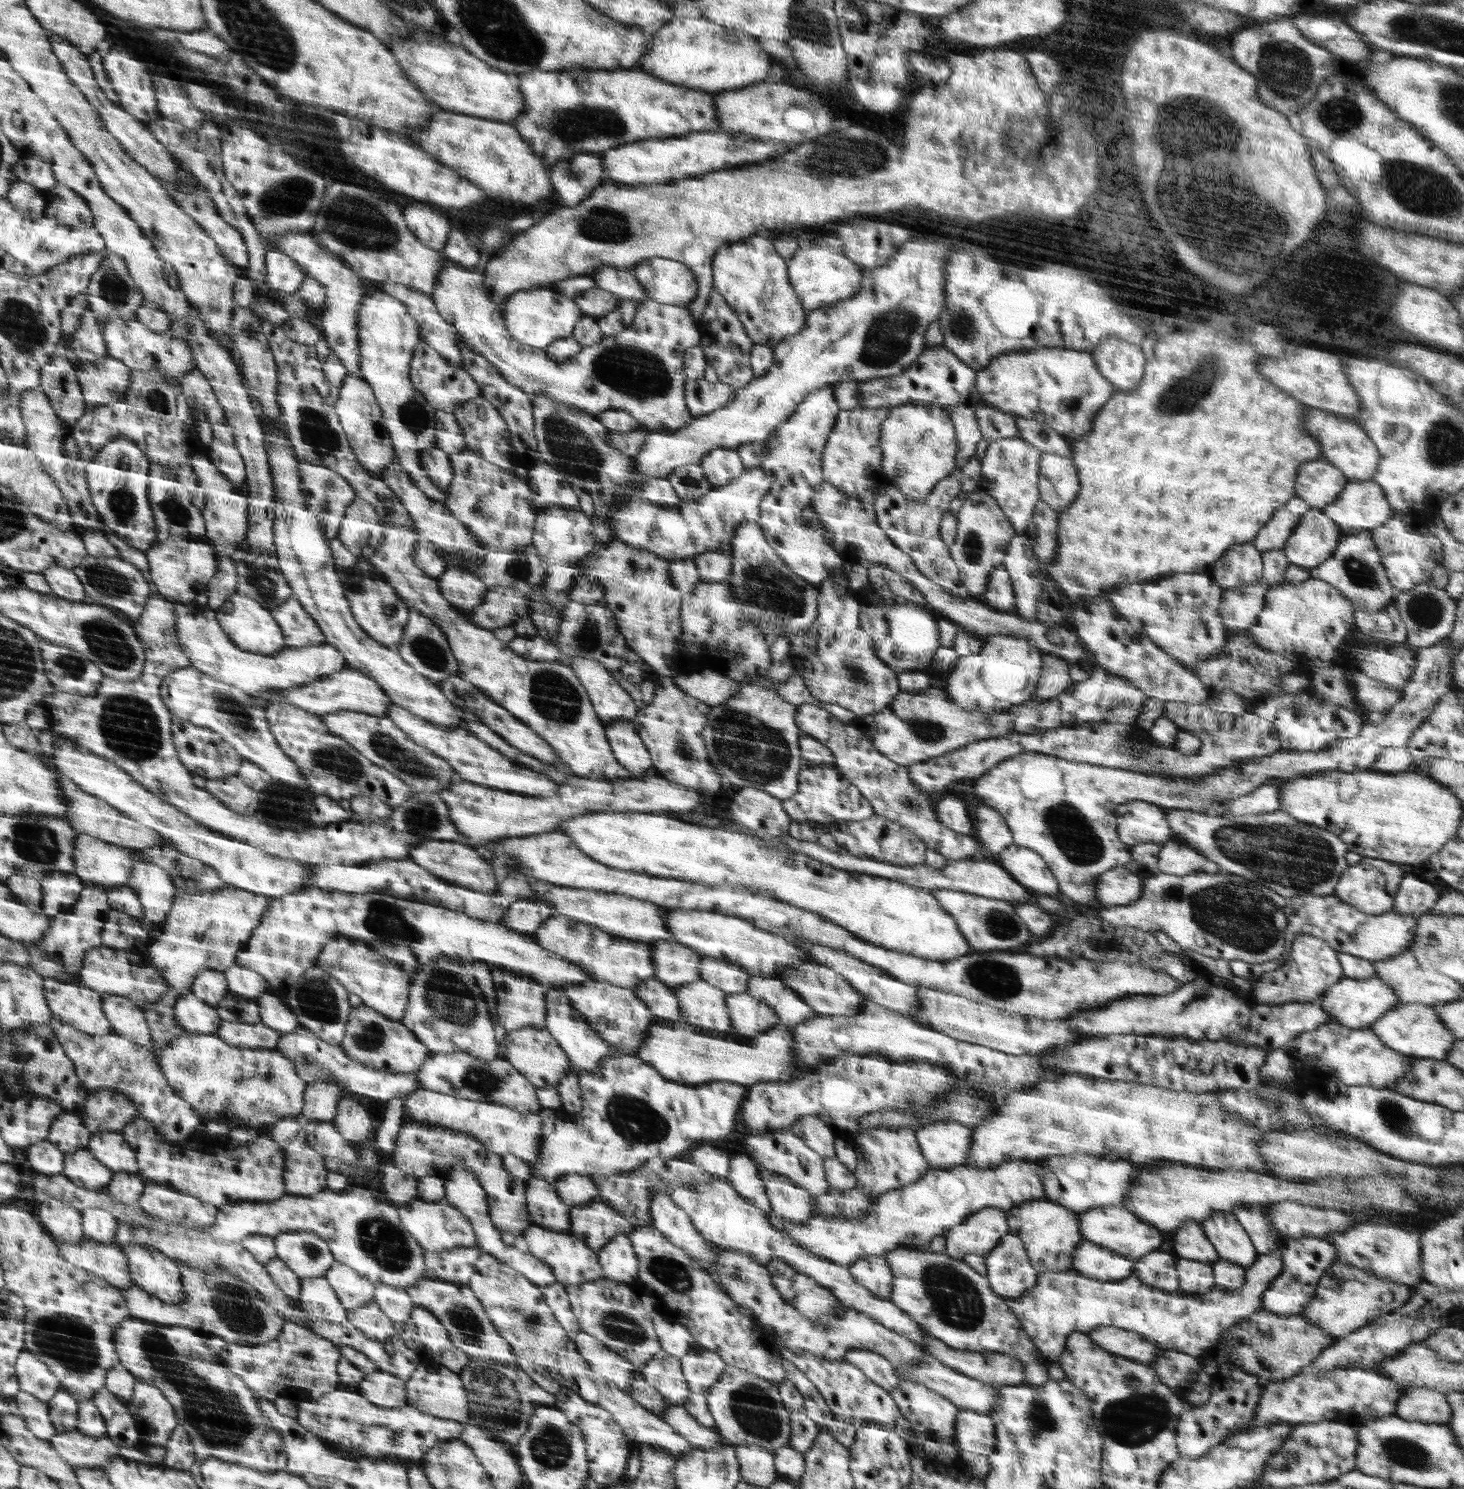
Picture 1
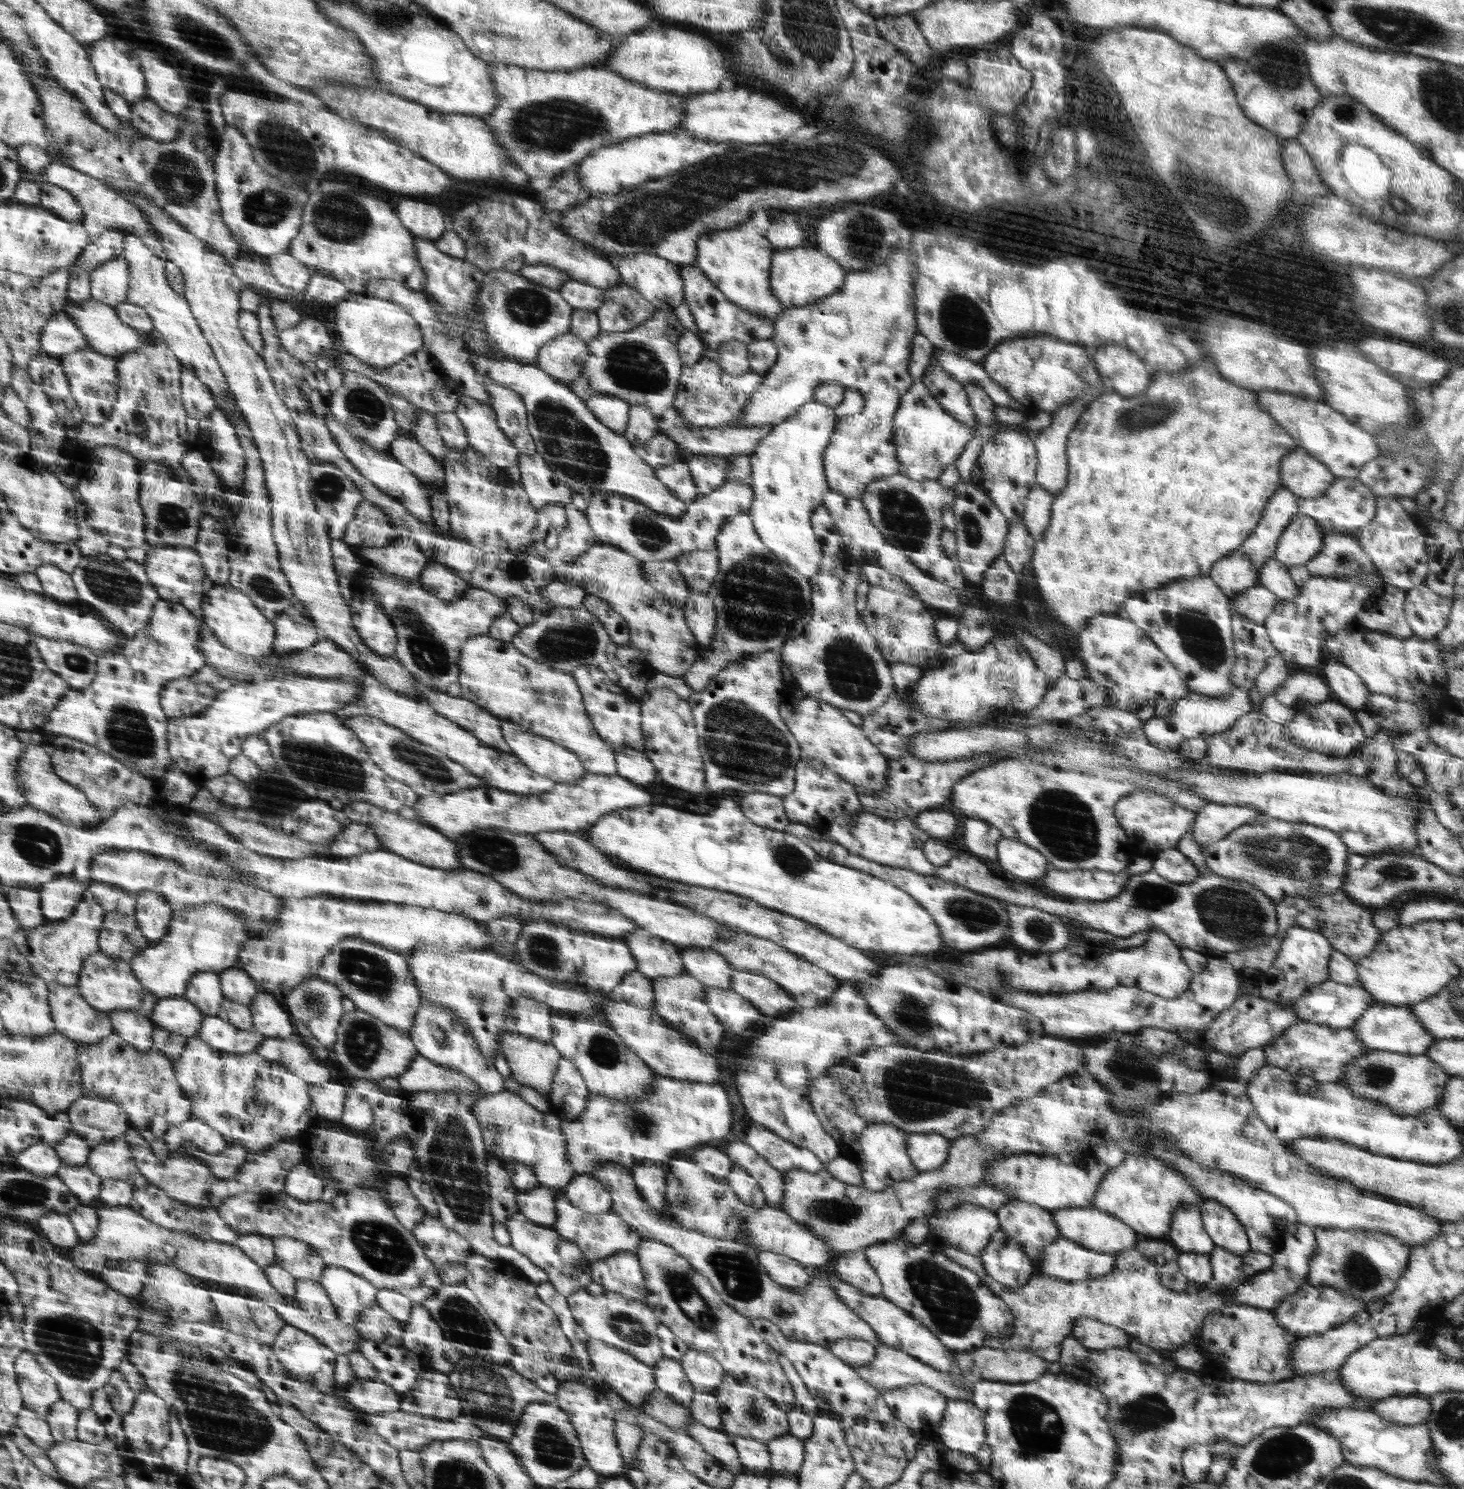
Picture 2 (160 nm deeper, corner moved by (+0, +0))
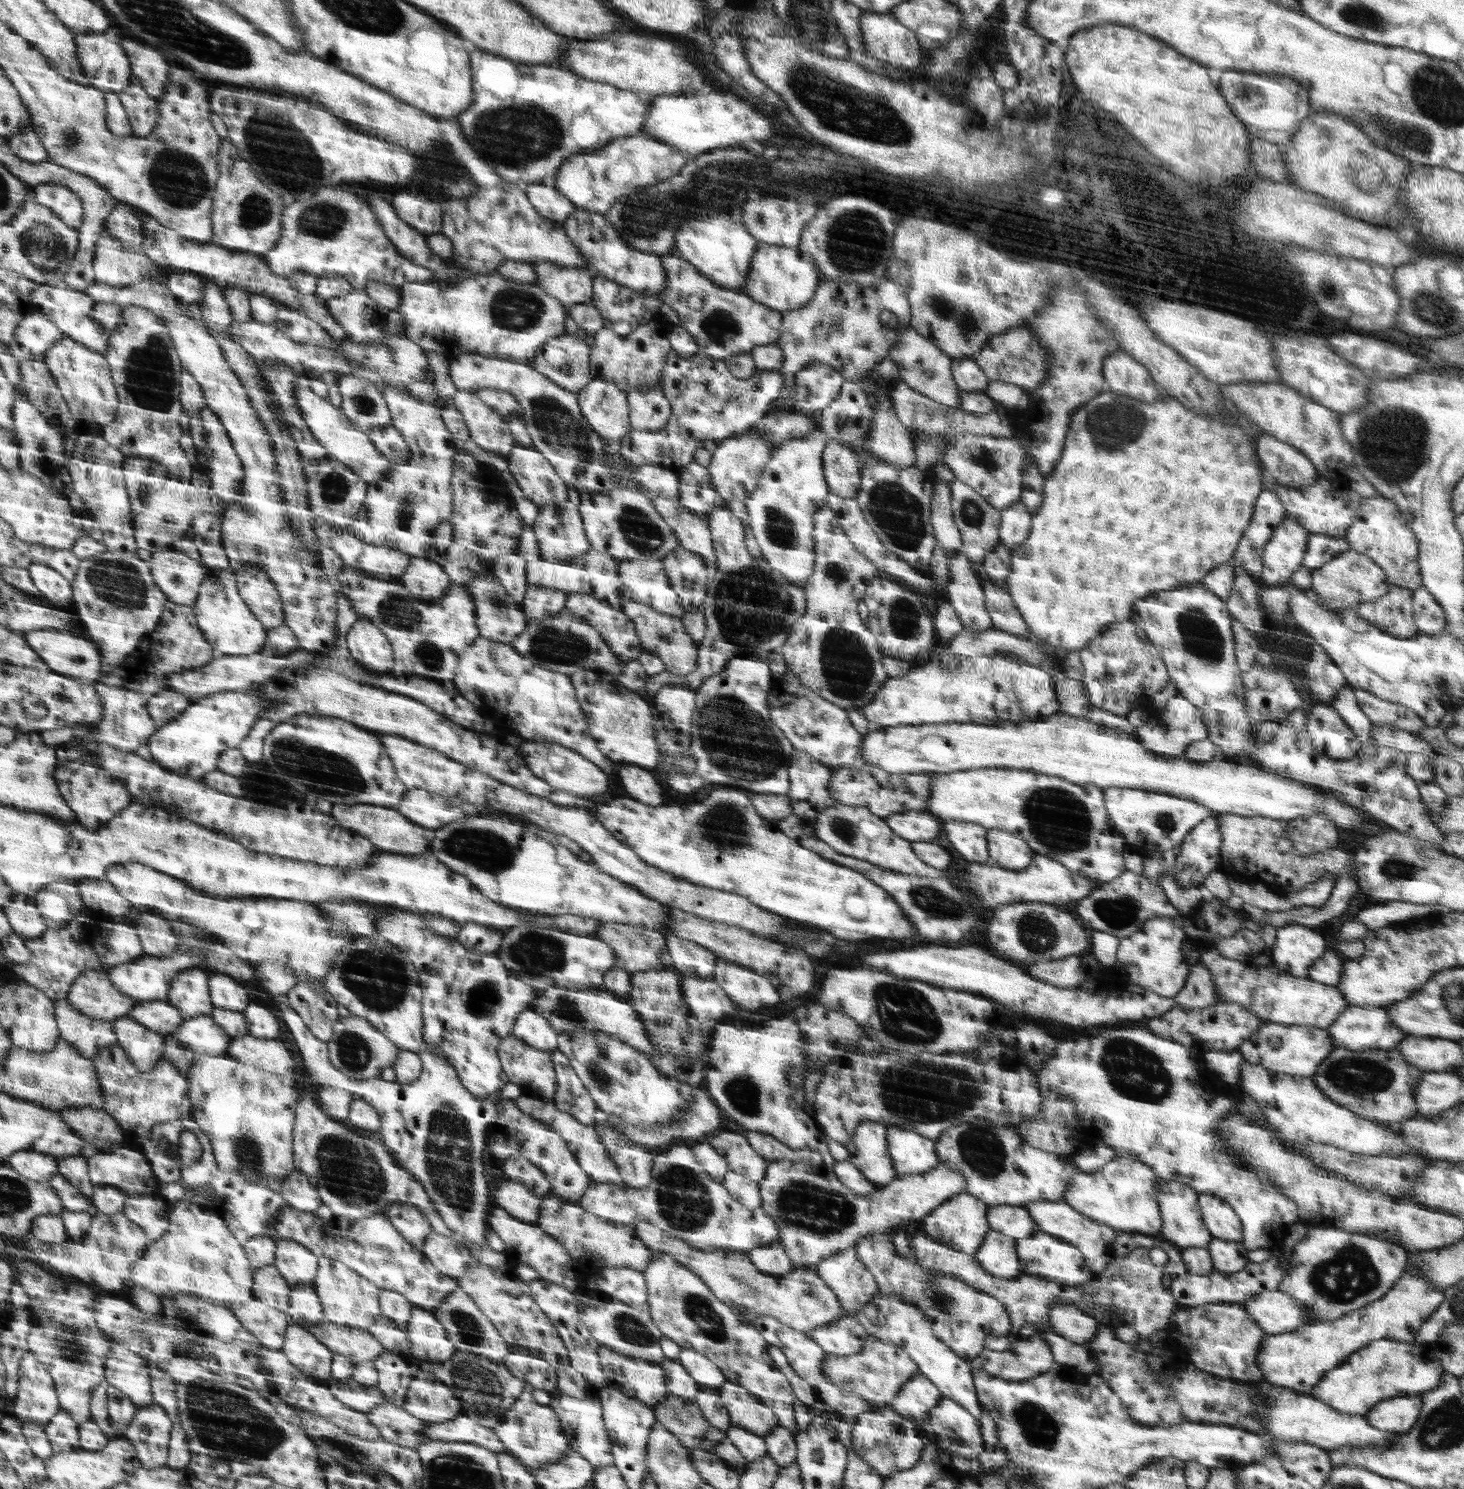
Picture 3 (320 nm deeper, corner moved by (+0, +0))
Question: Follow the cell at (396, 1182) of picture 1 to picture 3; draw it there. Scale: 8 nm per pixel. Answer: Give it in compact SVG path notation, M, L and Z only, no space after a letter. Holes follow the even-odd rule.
M402 1202L389 1206L387 1214L390 1222L397 1231L412 1246L418 1250L423 1250L425 1241L432 1231L429 1219L417 1209L416 1206L406 1205Z

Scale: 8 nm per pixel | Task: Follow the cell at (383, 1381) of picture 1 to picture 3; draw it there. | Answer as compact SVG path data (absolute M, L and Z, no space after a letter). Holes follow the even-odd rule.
M328 1377L326 1384L328 1384L328 1388L332 1388L332 1394L342 1404L346 1404L346 1406L350 1406L354 1410L360 1410L360 1412L368 1412L376 1404L384 1402L384 1398L382 1398L382 1394L380 1394L380 1390L376 1386L364 1388L360 1384L346 1384L344 1379L338 1379L338 1382L336 1382L332 1377Z

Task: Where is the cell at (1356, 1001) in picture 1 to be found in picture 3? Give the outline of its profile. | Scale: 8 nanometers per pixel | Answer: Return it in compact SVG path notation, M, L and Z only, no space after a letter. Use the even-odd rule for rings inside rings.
M1215 947L1200 949L1199 955L1211 974L1220 1003L1238 1003L1263 1022L1282 1025L1314 1026L1327 1030L1334 1020L1348 1010L1342 993L1334 986L1274 971L1272 966L1257 969L1220 954Z

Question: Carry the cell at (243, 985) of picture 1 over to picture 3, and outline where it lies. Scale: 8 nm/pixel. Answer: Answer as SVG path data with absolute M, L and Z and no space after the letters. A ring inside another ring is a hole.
M213 973L211 977L211 991L214 1005L218 1008L243 1012L249 1005L246 988L237 979L232 980L230 975Z

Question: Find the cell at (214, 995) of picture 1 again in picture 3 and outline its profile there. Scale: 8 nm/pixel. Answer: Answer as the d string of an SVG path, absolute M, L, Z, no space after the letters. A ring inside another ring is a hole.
M205 968L183 970L173 982L168 1002L180 1008L186 1018L213 1015L216 1005L211 991L212 975Z

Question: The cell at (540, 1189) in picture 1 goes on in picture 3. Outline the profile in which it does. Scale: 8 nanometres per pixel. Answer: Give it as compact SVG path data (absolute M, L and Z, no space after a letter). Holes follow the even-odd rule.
M507 1180L494 1188L496 1206L508 1211L522 1222L536 1224L541 1214L541 1198L522 1183Z

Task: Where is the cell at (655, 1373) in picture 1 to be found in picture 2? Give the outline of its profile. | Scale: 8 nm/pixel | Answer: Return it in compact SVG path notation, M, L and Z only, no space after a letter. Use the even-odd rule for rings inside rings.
M662 1358L658 1364L652 1367L656 1388L669 1394L674 1402L680 1403L682 1406L689 1407L693 1404L696 1390L679 1360Z

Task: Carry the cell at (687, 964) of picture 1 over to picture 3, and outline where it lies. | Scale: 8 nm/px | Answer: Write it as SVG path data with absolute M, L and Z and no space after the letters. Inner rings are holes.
M603 921L596 930L596 936L602 942L609 943L616 954L615 965L630 973L645 970L673 969L673 957L669 954L665 935L648 927L626 924L623 922Z

